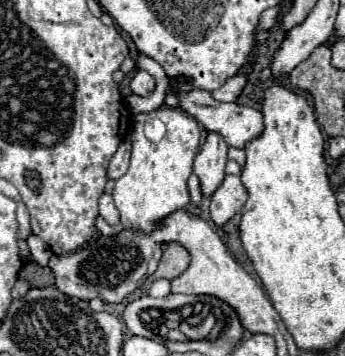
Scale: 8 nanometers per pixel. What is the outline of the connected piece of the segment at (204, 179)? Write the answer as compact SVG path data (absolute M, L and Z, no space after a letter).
M208 133L202 151L194 159L194 173L200 177L202 193L212 195L212 189L220 185L220 177L224 177L224 163L228 159L228 145L218 133Z

